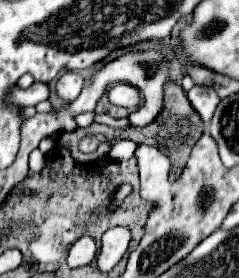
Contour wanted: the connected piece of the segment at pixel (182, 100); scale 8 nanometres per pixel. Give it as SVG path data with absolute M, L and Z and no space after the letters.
M165 82L165 86L163 86L163 108L161 108L159 116L157 116L151 124L147 124L147 126L143 126L143 128L133 128L133 126L129 126L129 128L125 128L125 130L115 130L115 128L109 128L109 126L97 126L97 124L93 124L91 128L77 128L75 132L63 132L61 136L103 134L103 136L107 138L107 142L101 142L101 144L97 146L97 150L91 152L91 154L83 154L83 152L79 150L79 146L77 146L73 158L75 158L77 162L81 162L81 164L91 164L91 162L97 162L97 160L105 158L105 156L109 154L113 142L117 142L117 140L131 138L131 136L139 136L139 144L157 146L157 148L159 148L163 154L167 154L169 158L173 156L173 160L171 160L171 164L173 164L173 168L171 168L171 178L177 178L177 176L181 174L181 170L185 168L185 162L187 162L187 158L189 158L189 152L191 152L195 140L201 138L203 130L205 130L205 126L201 124L201 118L197 118L197 112L193 112L193 106L189 104L187 94L183 92L183 88L181 88L179 84L175 84L175 82Z

